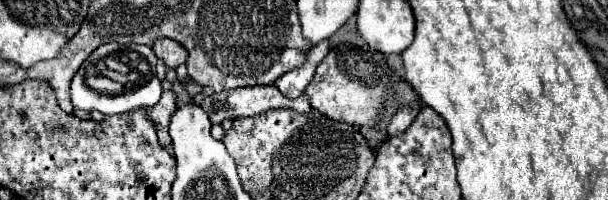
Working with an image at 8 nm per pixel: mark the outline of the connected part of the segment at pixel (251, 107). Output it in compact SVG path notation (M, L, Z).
M273 84L269 88L253 86L253 88L237 88L233 92L219 92L205 96L201 108L209 114L213 124L221 124L223 120L233 120L239 116L257 116L261 112L273 108L291 108L297 112L309 112L311 104L307 94L291 100L285 98Z

